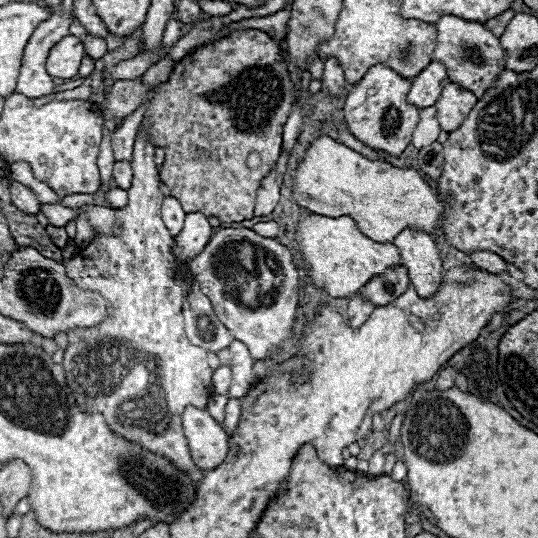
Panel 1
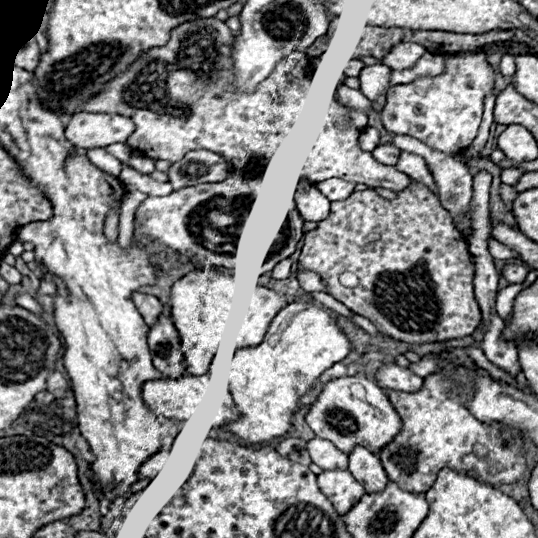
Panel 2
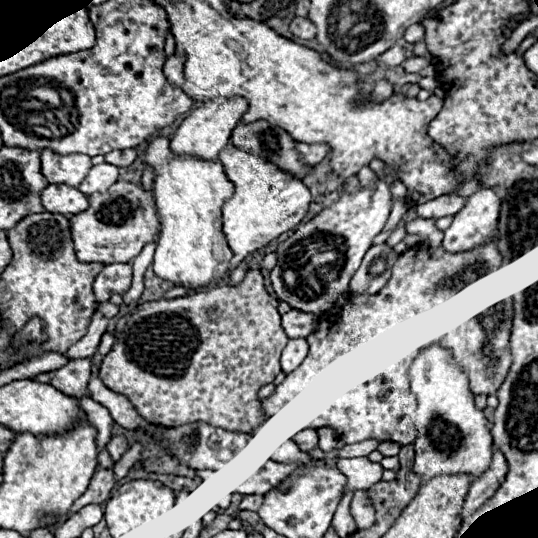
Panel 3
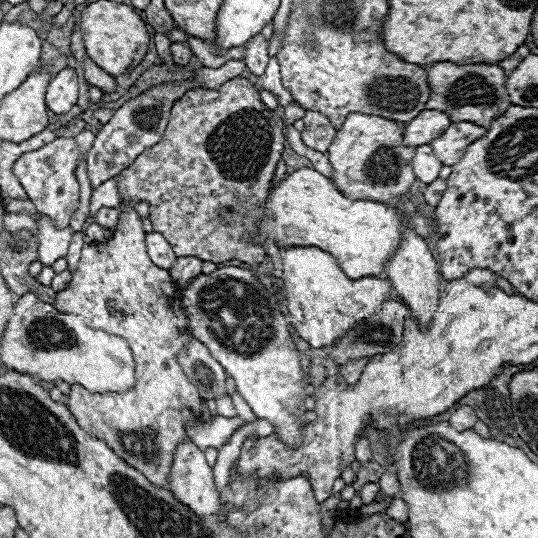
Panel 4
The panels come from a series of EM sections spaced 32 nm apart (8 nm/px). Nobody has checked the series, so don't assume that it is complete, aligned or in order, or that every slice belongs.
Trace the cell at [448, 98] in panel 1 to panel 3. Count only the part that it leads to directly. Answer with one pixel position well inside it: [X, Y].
[72, 169]

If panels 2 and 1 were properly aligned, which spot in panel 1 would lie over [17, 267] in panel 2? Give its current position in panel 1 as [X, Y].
[367, 456]

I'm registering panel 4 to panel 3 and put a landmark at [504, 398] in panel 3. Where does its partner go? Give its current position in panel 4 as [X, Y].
[54, 406]

